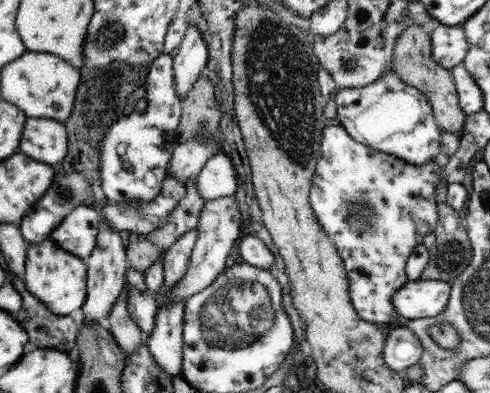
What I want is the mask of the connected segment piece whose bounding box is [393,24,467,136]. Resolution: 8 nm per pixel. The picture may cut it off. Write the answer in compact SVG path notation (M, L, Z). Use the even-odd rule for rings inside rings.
M408 26L394 44L393 69L397 76L406 84L417 88L429 100L437 125L442 132L452 132L460 136L467 114L460 107L457 88L451 70L441 68L432 59L432 40L422 26Z

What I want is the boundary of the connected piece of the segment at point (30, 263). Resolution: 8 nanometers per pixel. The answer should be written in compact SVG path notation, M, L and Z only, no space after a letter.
M49 236L42 242L31 244L26 251L26 286L42 303L46 303L52 313L77 315L78 308L82 308L82 300L87 298L86 265L82 264L78 255L58 247Z

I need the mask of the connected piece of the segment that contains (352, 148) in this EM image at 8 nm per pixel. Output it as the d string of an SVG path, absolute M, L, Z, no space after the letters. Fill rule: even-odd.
M333 122L325 128L325 134L322 137L322 158L321 161L318 162L317 171L318 174L313 174L314 206L318 206L318 214L322 214L322 222L318 220L318 223L320 223L322 229L330 235L332 242L336 245L336 249L338 249L338 254L342 257L342 262L345 263L346 274L348 274L349 277L349 294L352 296L353 305L357 308L357 312L361 318L368 322L386 323L396 320L399 316L396 307L392 305L392 296L409 281L406 274L406 259L410 258L412 251L414 251L414 247L417 247L422 243L426 234L430 234L436 230L436 225L438 224L439 214L435 199L436 188L441 182L443 168L441 168L436 161L430 161L420 166L416 166L398 157L370 148L369 146L366 146L365 143L358 142L357 139L354 139L345 127Z

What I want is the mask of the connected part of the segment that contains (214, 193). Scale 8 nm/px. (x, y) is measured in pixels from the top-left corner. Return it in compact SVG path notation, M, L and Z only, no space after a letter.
M220 152L204 164L196 175L196 189L205 202L232 196L238 190L238 175L229 155Z

